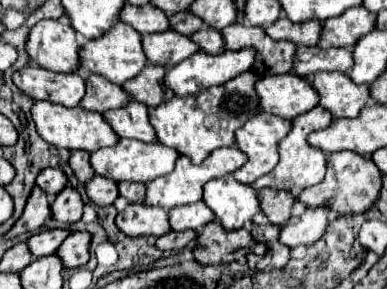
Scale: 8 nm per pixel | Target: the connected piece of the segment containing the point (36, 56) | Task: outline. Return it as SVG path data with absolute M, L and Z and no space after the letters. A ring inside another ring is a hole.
M41 20L31 28L27 50L31 60L51 72L75 72L79 68L79 50L75 30L59 20Z

